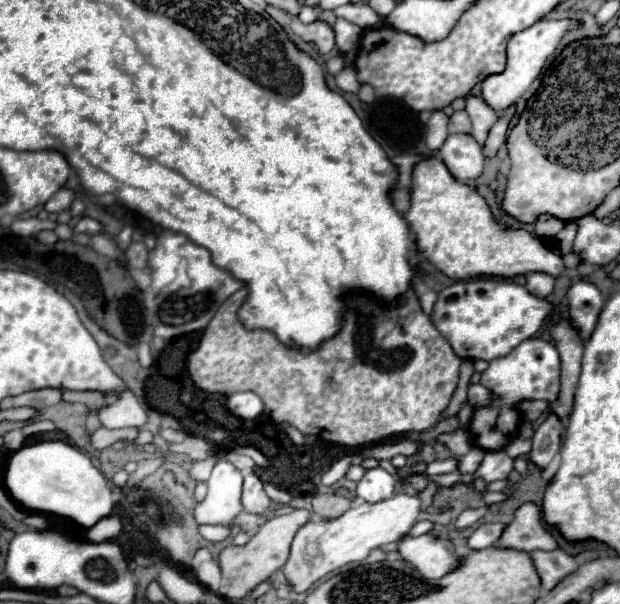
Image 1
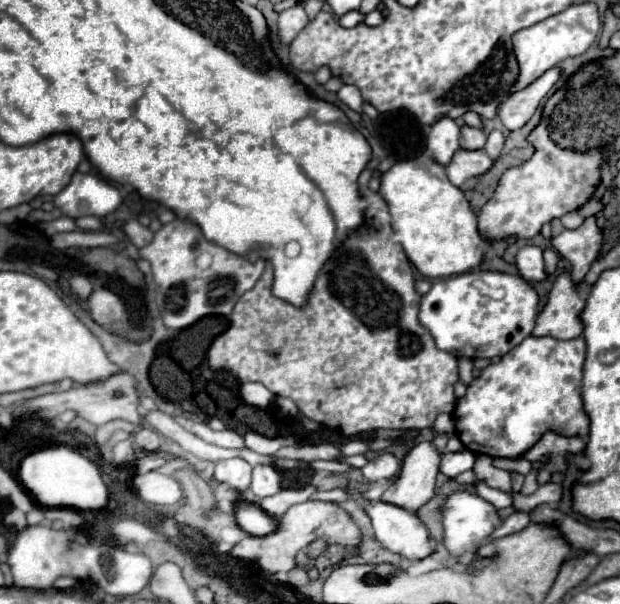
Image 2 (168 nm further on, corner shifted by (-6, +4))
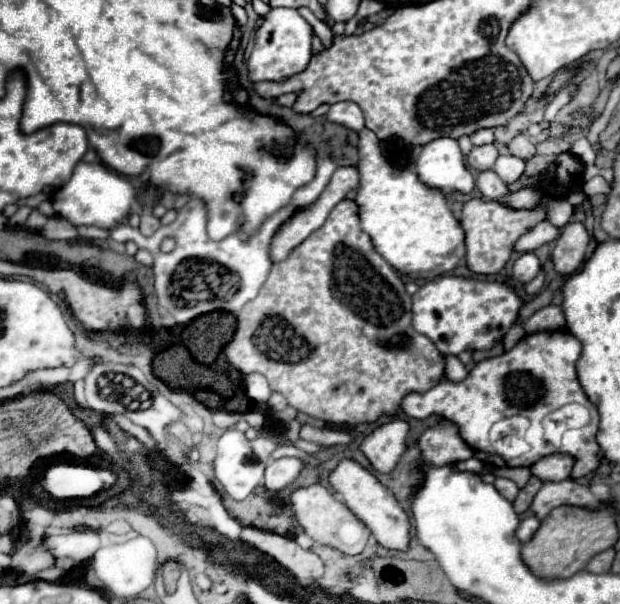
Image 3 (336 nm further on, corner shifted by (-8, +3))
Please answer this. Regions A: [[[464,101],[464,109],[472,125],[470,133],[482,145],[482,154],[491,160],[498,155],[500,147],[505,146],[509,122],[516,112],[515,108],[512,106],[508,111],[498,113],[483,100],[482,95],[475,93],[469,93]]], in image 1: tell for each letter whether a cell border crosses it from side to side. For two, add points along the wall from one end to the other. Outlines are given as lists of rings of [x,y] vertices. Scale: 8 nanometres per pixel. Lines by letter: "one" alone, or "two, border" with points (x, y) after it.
A: two, border (502, 113), (488, 130), (482, 144)

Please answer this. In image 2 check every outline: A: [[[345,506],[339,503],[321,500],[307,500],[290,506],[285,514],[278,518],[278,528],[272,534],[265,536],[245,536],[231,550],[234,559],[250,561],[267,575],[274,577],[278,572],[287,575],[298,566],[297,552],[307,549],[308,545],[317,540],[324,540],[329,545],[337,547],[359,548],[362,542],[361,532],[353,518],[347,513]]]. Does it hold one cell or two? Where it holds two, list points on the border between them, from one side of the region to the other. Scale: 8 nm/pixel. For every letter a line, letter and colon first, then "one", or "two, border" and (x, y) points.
A: one

